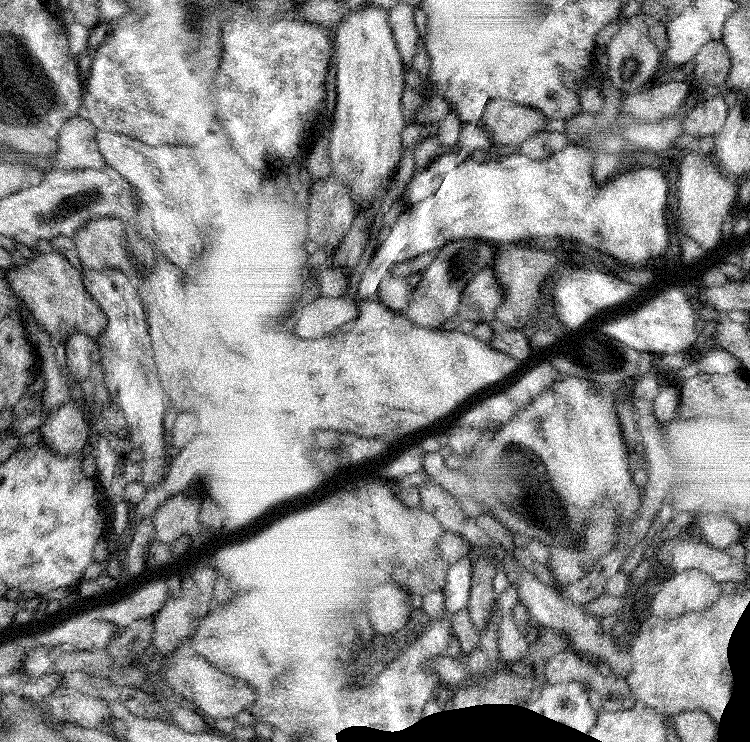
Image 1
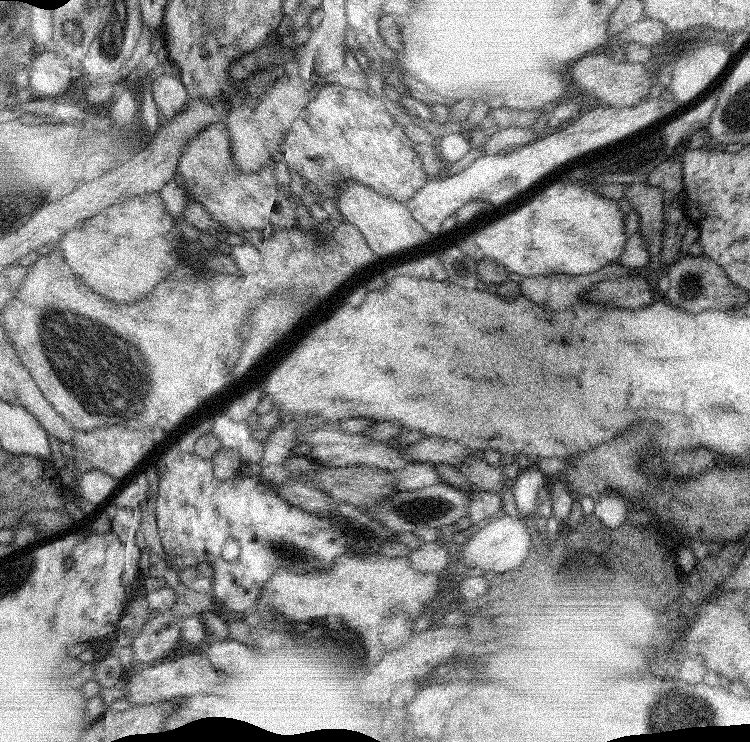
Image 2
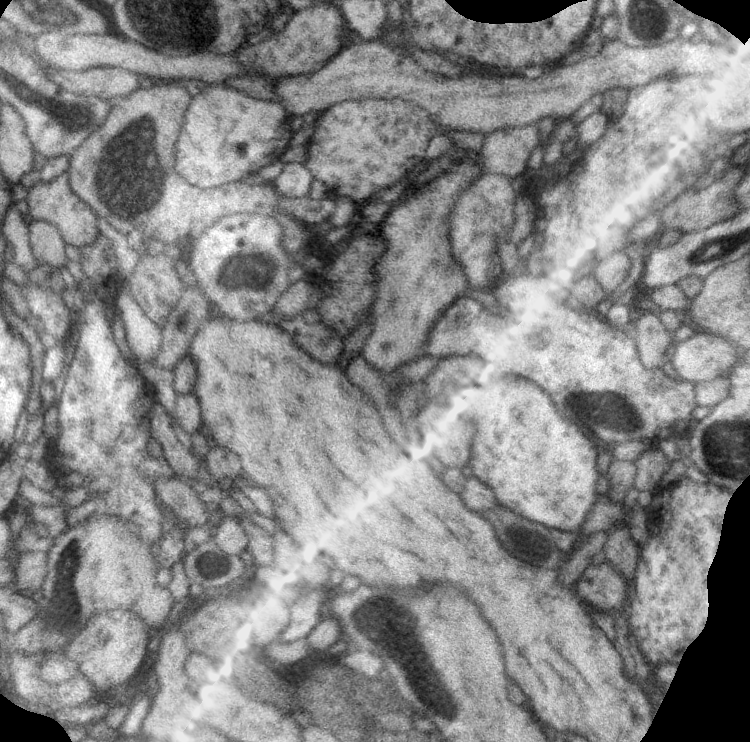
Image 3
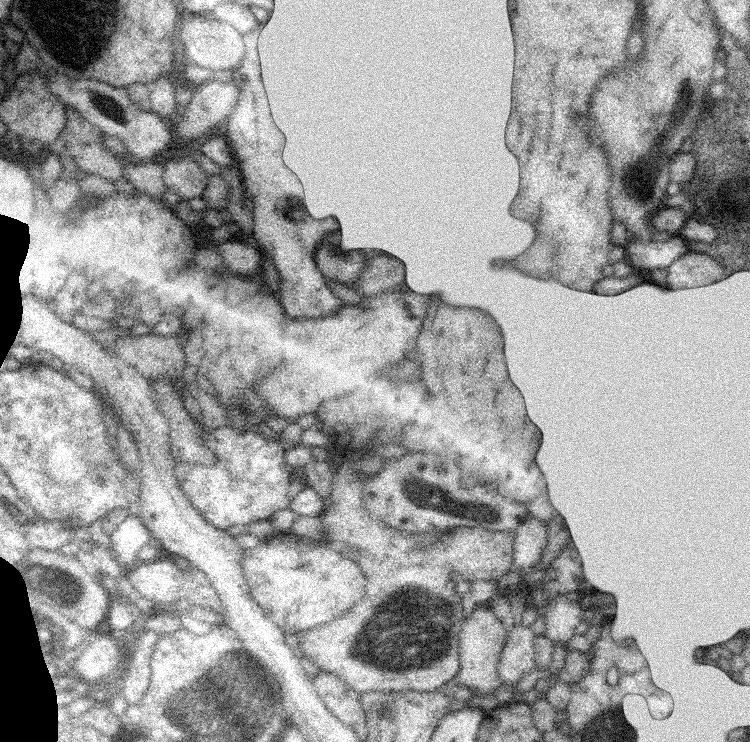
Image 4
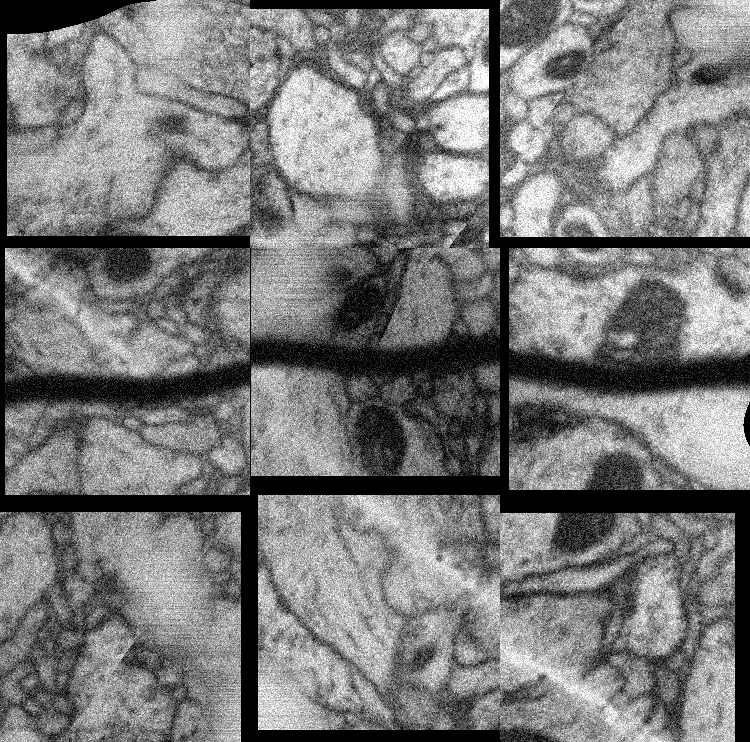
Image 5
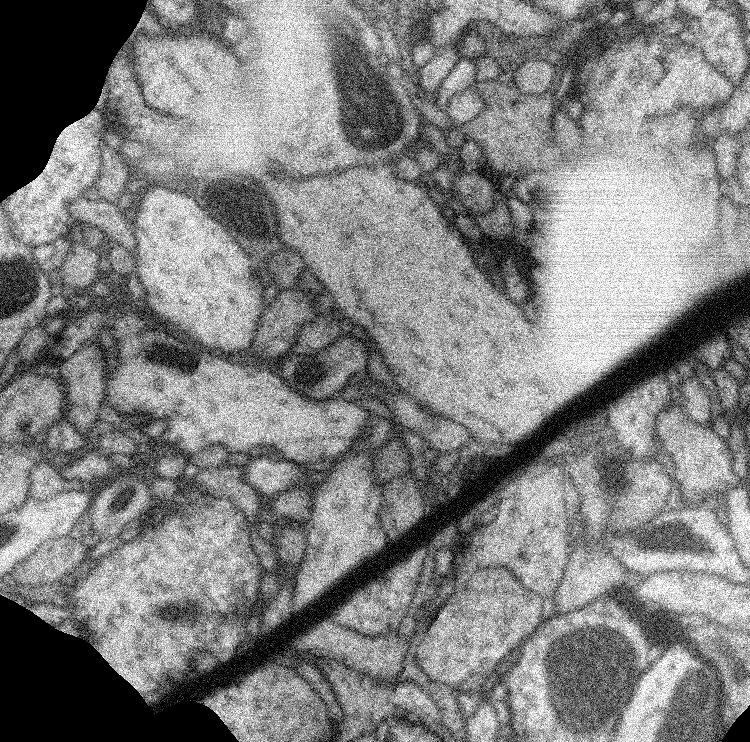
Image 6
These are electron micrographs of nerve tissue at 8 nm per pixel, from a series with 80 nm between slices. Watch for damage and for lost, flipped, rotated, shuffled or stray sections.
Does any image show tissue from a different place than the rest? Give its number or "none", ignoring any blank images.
none

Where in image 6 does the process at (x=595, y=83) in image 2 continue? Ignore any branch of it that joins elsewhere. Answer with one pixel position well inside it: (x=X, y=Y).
(x=83, y=375)

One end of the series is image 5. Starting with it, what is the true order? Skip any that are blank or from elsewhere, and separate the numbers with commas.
5, 1, 6, 3, 4, 2

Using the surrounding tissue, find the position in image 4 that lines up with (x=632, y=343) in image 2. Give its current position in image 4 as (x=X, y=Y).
(x=525, y=90)

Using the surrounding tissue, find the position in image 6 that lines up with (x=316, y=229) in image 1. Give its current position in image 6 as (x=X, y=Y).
(x=412, y=514)

